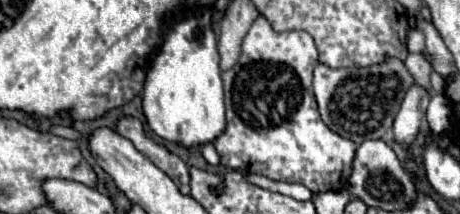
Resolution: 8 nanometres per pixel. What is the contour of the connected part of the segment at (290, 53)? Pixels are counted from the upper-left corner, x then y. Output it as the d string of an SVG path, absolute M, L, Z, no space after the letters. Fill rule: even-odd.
M263 16L253 22L243 40L239 62L231 70L223 72L227 128L219 138L215 138L213 144L225 168L239 170L241 174L253 172L279 182L303 184L313 194L339 190L347 184L357 146L351 140L331 132L319 118L317 102L311 90L315 64L317 48L307 32L275 32Z

